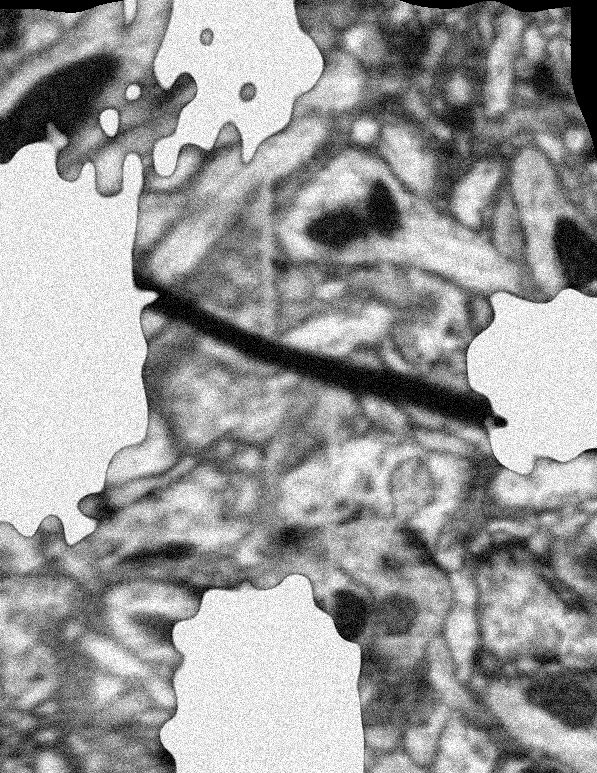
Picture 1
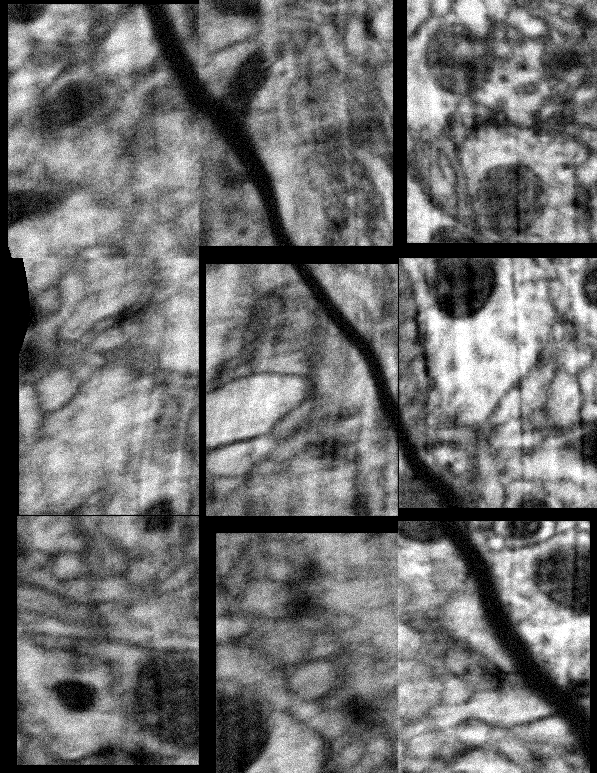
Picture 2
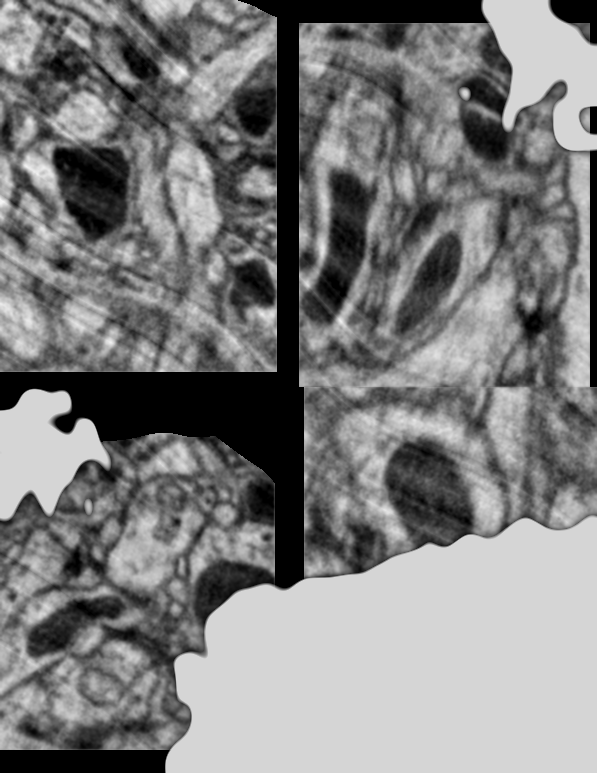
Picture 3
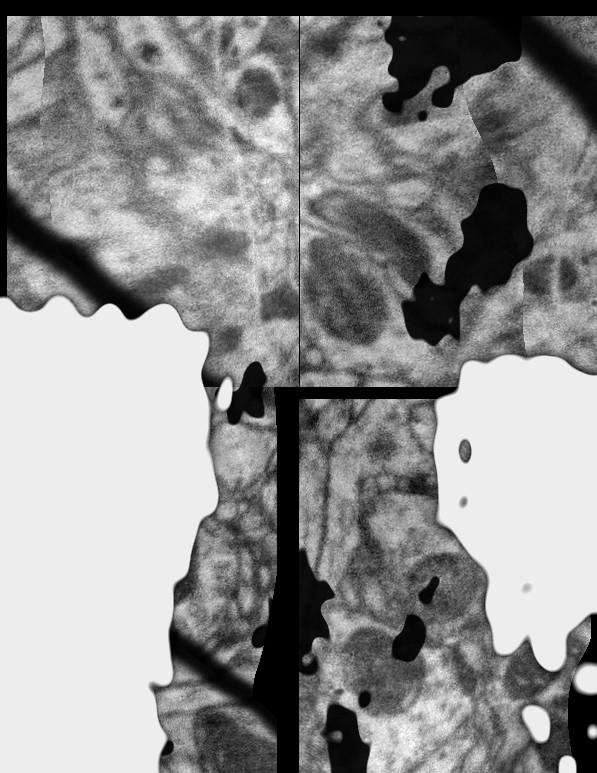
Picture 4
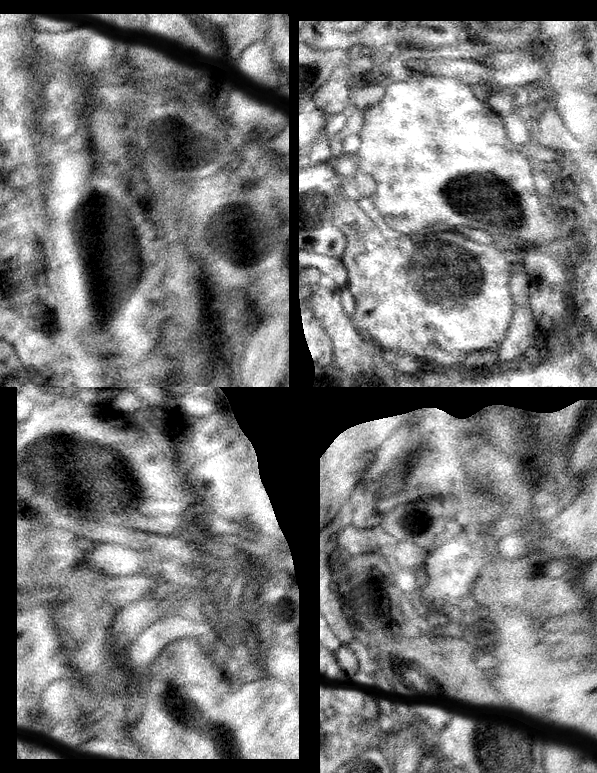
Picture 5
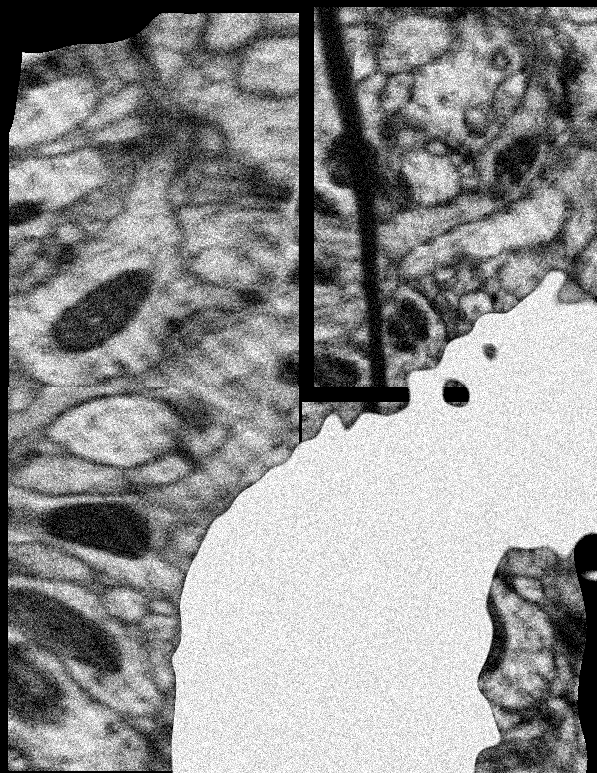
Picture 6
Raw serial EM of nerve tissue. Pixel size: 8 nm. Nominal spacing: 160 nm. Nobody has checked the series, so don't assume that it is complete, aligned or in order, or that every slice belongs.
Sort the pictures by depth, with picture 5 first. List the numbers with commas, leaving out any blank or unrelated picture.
5, 2, 4, 6, 3, 1

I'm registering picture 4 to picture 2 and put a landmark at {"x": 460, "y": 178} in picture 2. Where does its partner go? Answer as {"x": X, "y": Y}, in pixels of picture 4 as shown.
{"x": 381, "y": 573}

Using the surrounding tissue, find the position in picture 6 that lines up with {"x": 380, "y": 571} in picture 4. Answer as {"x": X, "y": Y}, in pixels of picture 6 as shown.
{"x": 419, "y": 241}

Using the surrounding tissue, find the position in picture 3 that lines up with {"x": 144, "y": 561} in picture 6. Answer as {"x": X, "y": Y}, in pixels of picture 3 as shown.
{"x": 379, "y": 181}

